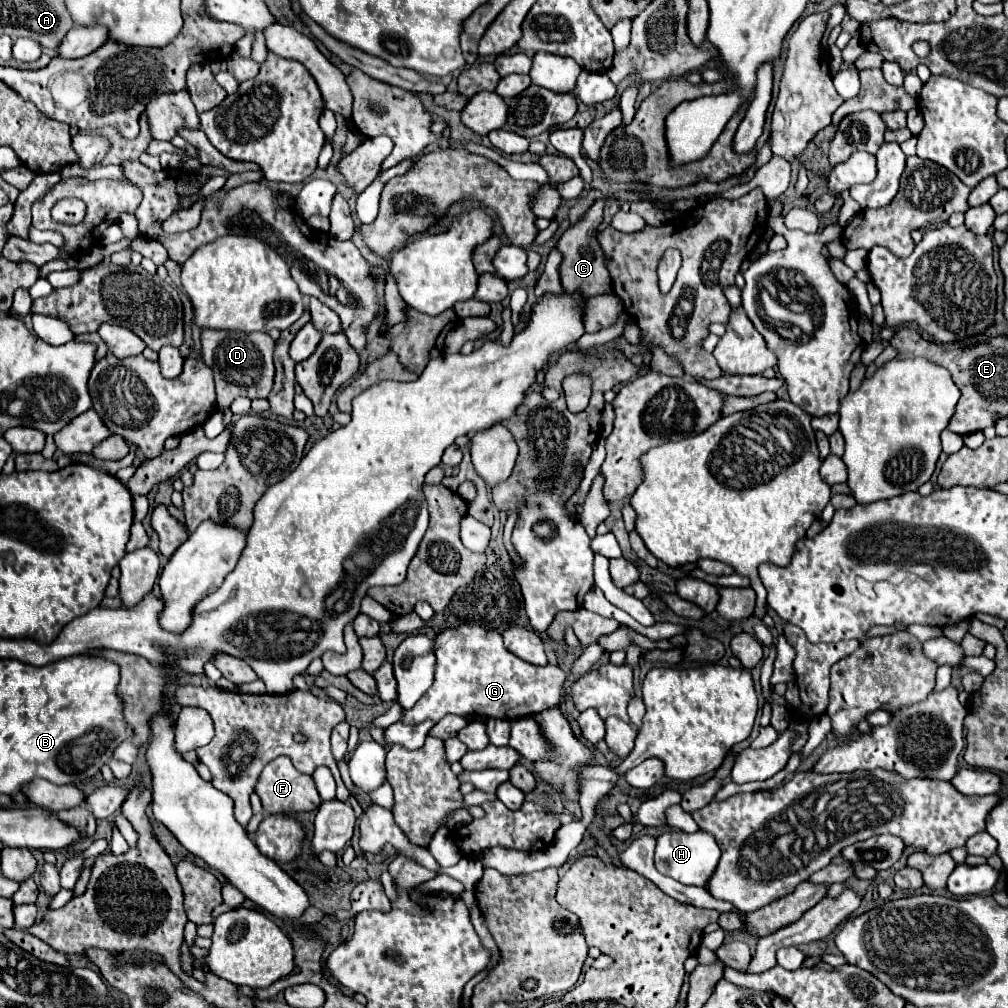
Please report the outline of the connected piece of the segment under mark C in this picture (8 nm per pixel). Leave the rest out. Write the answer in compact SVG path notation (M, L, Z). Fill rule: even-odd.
M598 200L584 216L578 224L570 226L562 238L558 240L556 244L556 250L562 254L562 264L558 268L560 272L560 282L562 282L562 288L566 292L572 292L572 290L582 290L584 294L588 296L598 296L598 294L606 294L612 290L612 280L610 280L610 274L604 266L604 254L600 254L600 246L596 242L596 228L598 224L602 222L602 208L604 208L604 202Z

